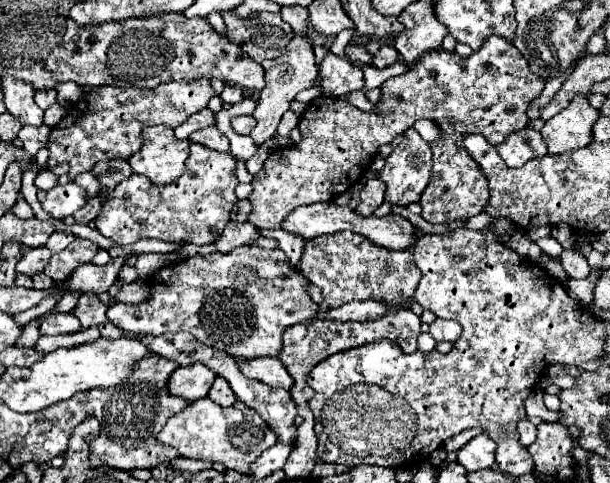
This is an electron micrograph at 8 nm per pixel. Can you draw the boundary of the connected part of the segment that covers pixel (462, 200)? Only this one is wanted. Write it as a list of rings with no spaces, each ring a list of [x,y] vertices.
[[[489,36],[483,44],[483,50],[473,52],[469,58],[461,58],[459,54],[447,52],[447,50],[435,50],[421,56],[413,68],[400,75],[400,86],[382,86],[381,100],[375,104],[371,112],[363,112],[341,98],[333,98],[333,96],[315,98],[311,100],[311,104],[307,106],[307,110],[301,114],[301,120],[299,120],[301,144],[293,148],[275,148],[273,154],[265,160],[263,168],[253,176],[251,180],[253,192],[249,196],[249,202],[253,204],[253,216],[249,216],[249,222],[255,224],[257,228],[279,230],[281,220],[285,220],[285,216],[299,204],[325,202],[347,192],[347,188],[351,188],[369,168],[377,150],[383,144],[389,144],[395,138],[395,134],[403,134],[409,126],[413,126],[417,118],[433,120],[443,134],[443,140],[437,140],[431,144],[433,170],[431,170],[429,186],[423,191],[419,201],[422,207],[421,216],[431,224],[445,224],[445,220],[467,220],[475,214],[481,214],[485,210],[485,204],[489,202],[487,178],[479,165],[463,148],[463,136],[483,134],[491,144],[499,144],[511,132],[523,130],[529,120],[525,114],[527,106],[531,100],[535,100],[541,94],[543,86],[545,86],[545,80],[541,80],[541,76],[533,76],[529,64],[523,60],[521,52],[511,42],[507,42],[501,36]]]

